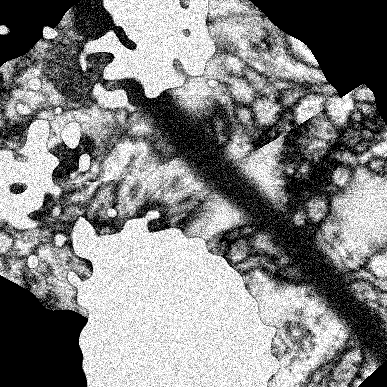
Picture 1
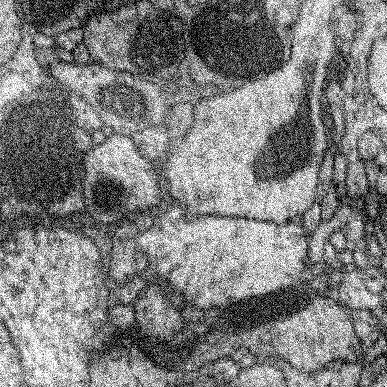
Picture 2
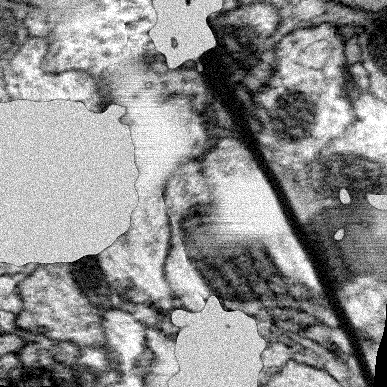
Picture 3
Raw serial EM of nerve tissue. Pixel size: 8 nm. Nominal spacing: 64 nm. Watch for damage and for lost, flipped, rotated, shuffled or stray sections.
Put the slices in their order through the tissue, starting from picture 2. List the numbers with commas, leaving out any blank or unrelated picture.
2, 3, 1

